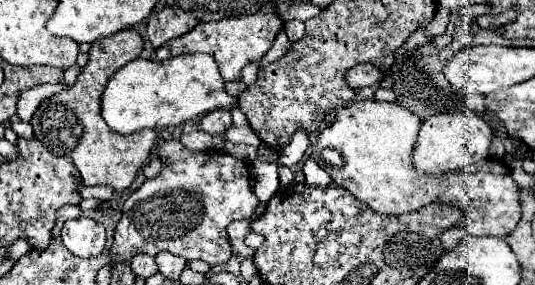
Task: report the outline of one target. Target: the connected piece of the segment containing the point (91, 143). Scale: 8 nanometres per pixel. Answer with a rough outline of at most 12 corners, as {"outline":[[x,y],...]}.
{"outline":[[135,29],[99,39],[77,81],[31,127],[85,185],[127,189],[155,131],[119,135],[101,117],[109,77],[137,59]]}

